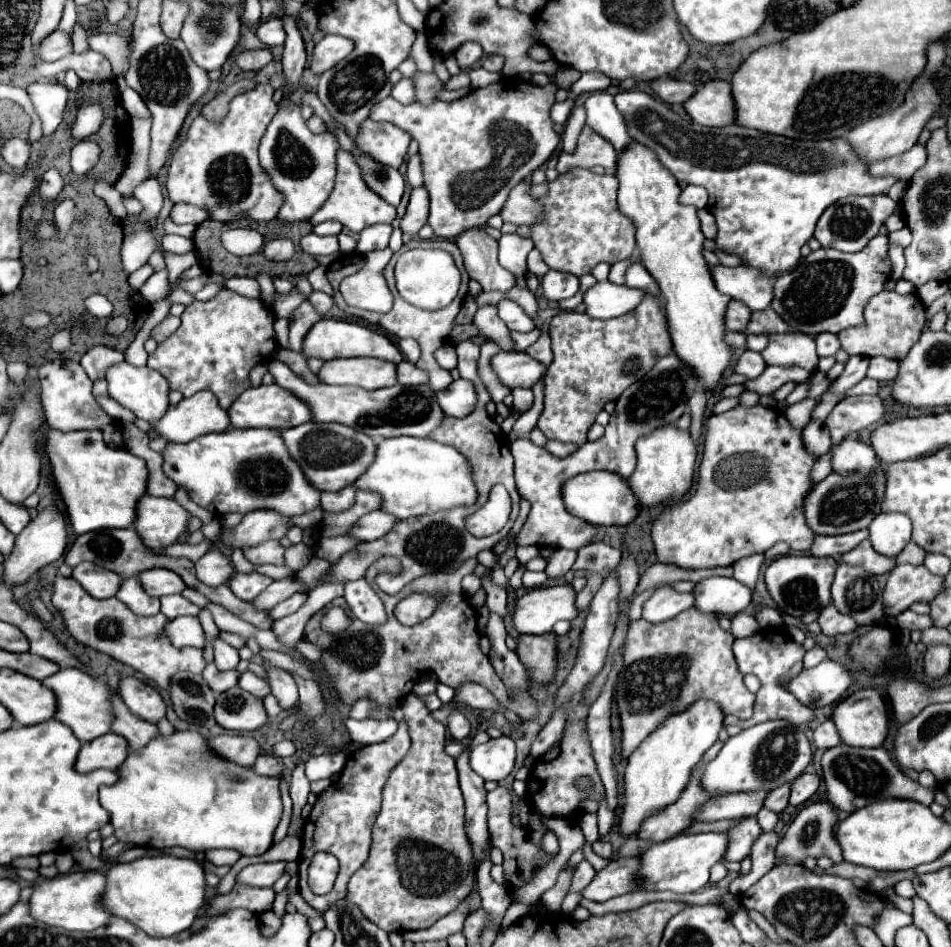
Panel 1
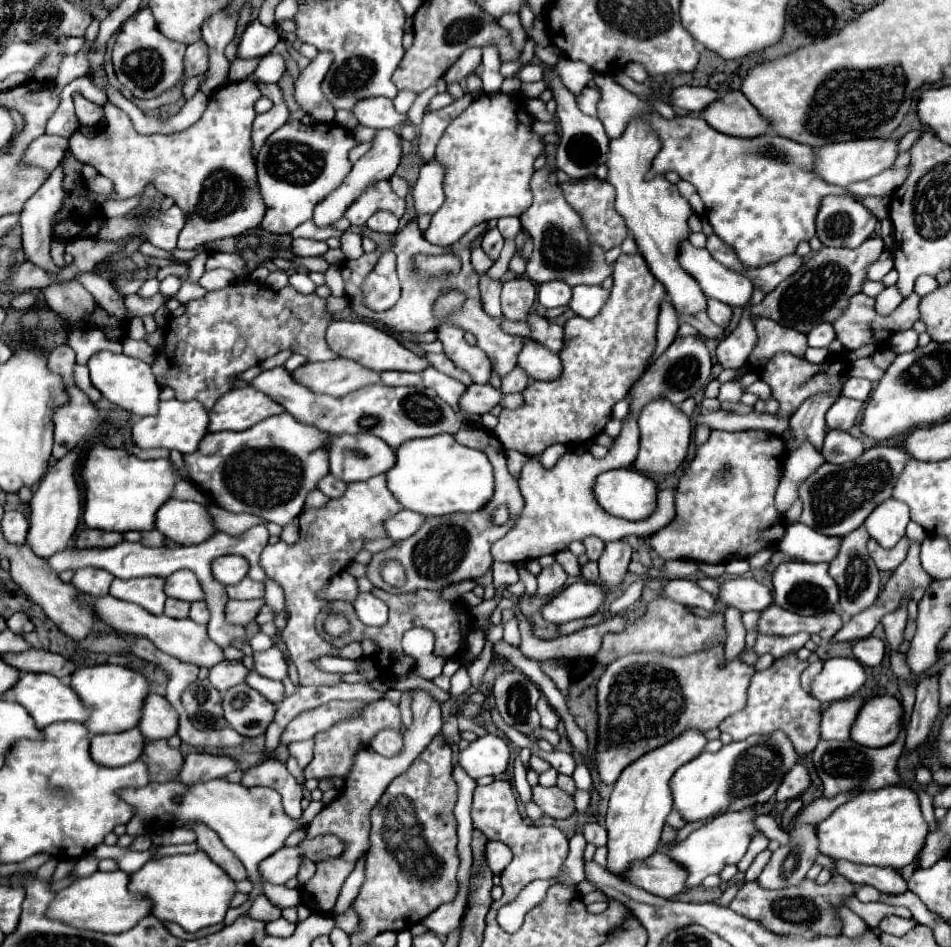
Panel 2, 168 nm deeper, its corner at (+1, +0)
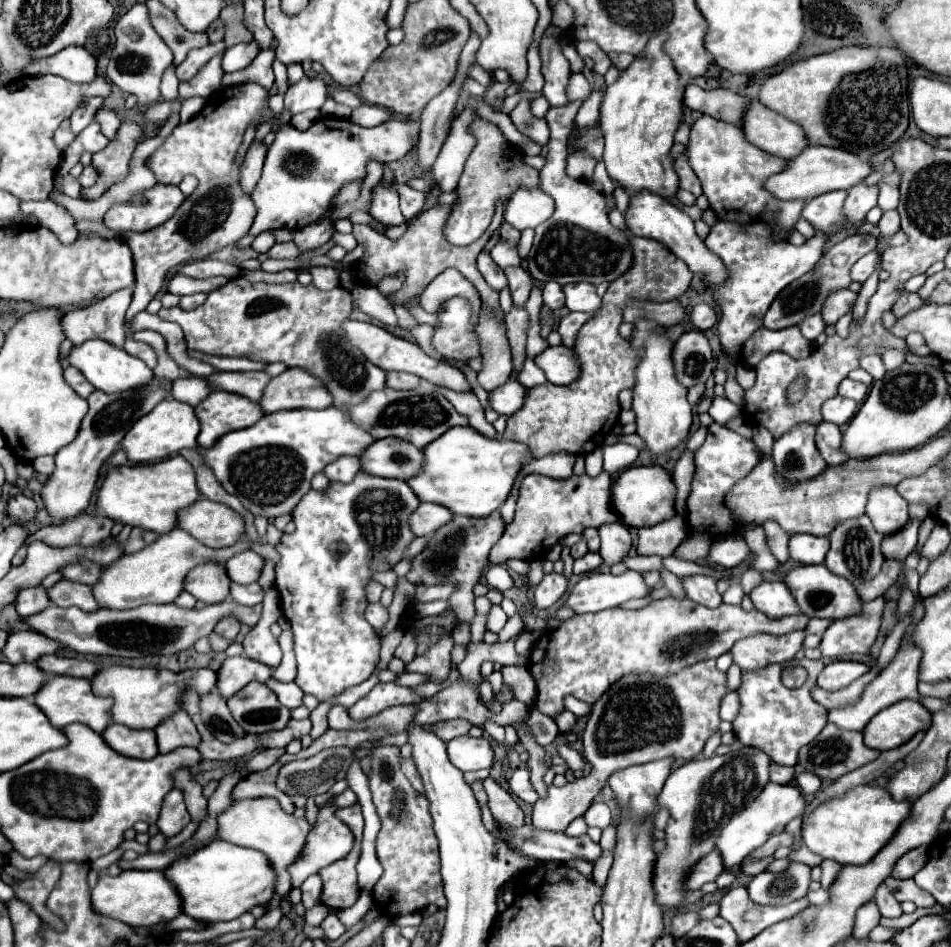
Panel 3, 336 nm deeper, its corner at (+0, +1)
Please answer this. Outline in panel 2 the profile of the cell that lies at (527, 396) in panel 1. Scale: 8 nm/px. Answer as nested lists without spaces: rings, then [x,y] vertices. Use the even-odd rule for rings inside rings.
[[[514,367],[508,377],[502,377],[502,393],[520,393],[524,391],[528,385],[528,375],[524,375],[524,371],[520,367]]]

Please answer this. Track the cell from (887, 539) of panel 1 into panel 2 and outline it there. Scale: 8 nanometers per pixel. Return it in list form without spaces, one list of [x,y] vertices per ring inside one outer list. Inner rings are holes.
[[[888,499],[880,503],[870,515],[868,521],[864,523],[872,539],[876,539],[882,547],[892,547],[896,545],[906,531],[906,525],[910,521],[910,511],[908,505],[896,499]]]

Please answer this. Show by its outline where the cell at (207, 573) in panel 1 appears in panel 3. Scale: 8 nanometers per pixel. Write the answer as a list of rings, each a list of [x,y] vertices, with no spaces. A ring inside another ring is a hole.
[[[245,550],[241,554],[235,554],[233,558],[229,558],[225,562],[227,576],[237,584],[257,582],[261,568],[263,568],[263,558],[253,550]]]

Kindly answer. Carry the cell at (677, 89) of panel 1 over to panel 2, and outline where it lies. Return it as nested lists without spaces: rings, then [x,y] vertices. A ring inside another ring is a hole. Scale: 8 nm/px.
[[[678,87],[672,91],[672,103],[686,111],[698,111],[702,113],[710,103],[718,99],[718,93],[708,87]]]

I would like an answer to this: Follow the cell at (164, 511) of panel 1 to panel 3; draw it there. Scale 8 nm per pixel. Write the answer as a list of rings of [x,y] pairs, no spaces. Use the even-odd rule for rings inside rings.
[[[199,498],[191,506],[177,512],[177,528],[191,534],[209,548],[233,546],[243,530],[243,518],[225,504]]]

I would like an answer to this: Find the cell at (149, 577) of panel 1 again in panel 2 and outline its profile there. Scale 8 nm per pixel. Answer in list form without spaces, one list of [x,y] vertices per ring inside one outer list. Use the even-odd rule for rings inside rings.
[[[176,571],[170,577],[166,577],[164,591],[168,597],[190,601],[190,603],[204,599],[204,591],[192,571]]]

